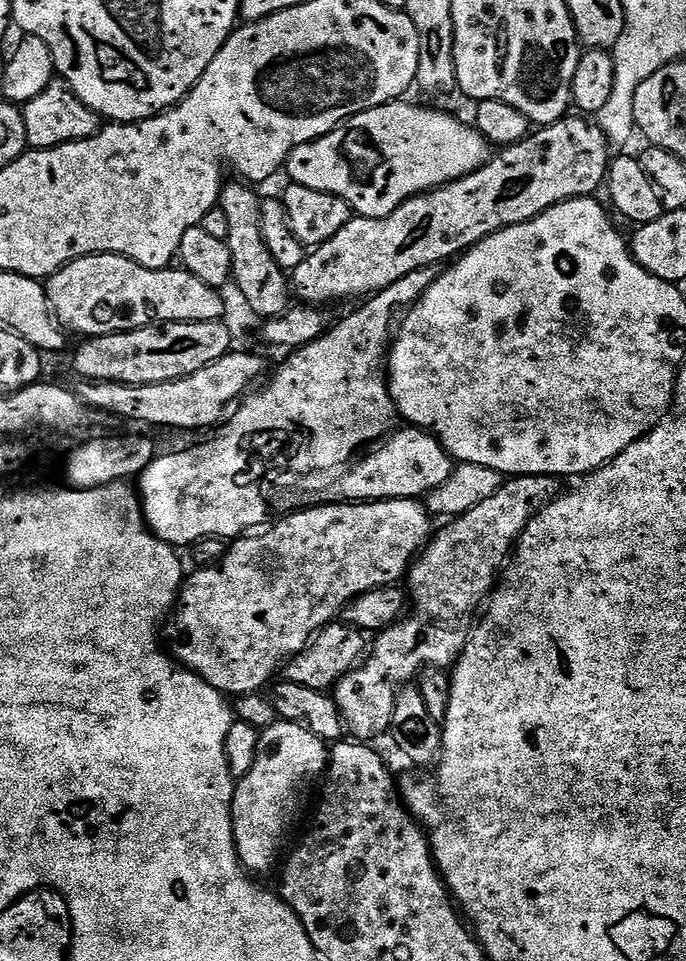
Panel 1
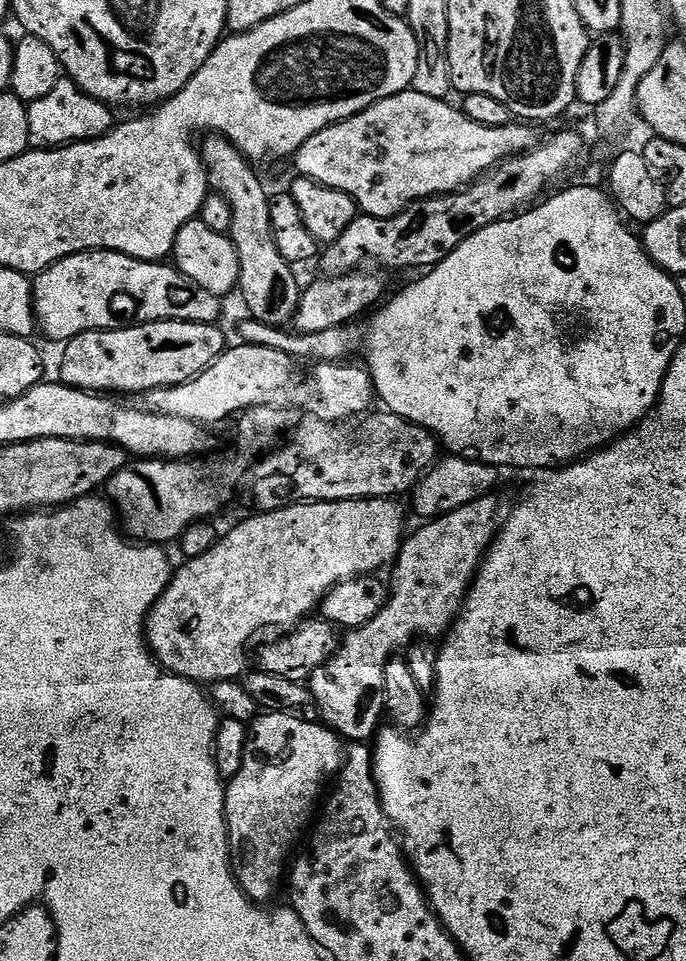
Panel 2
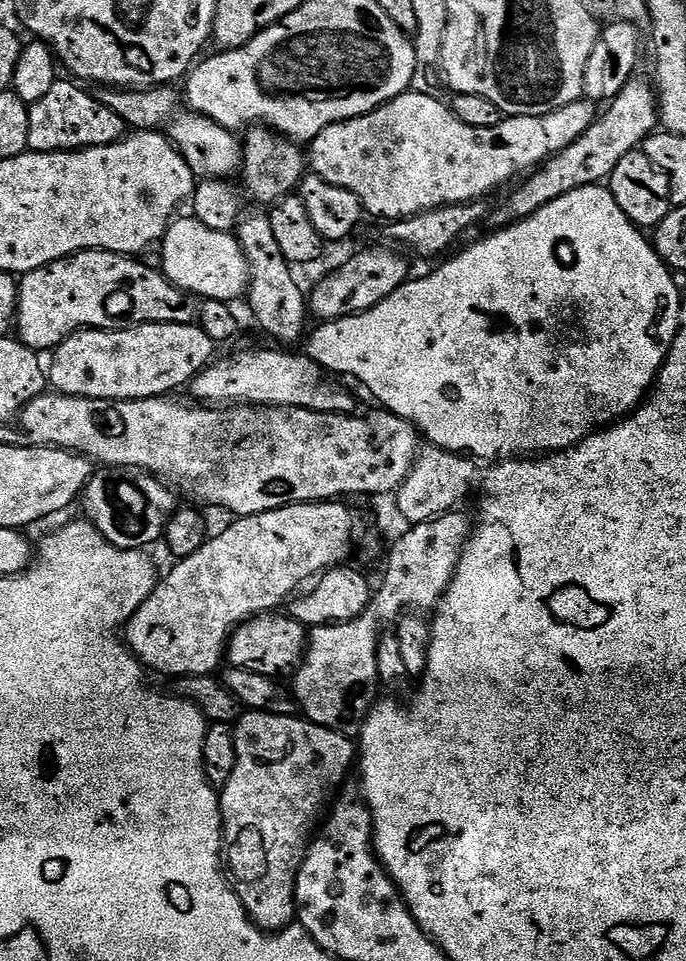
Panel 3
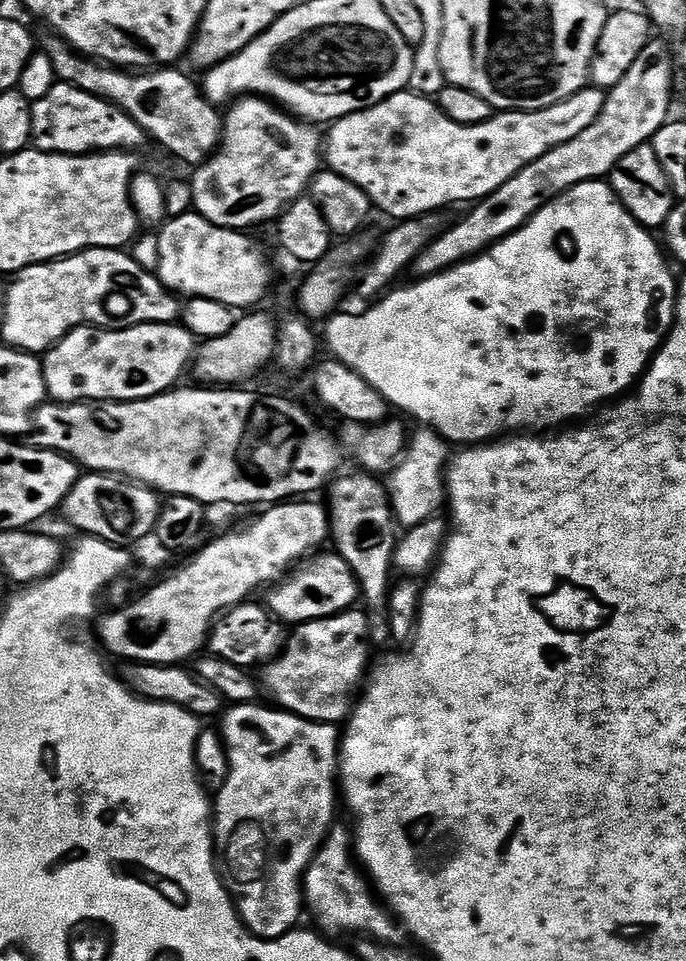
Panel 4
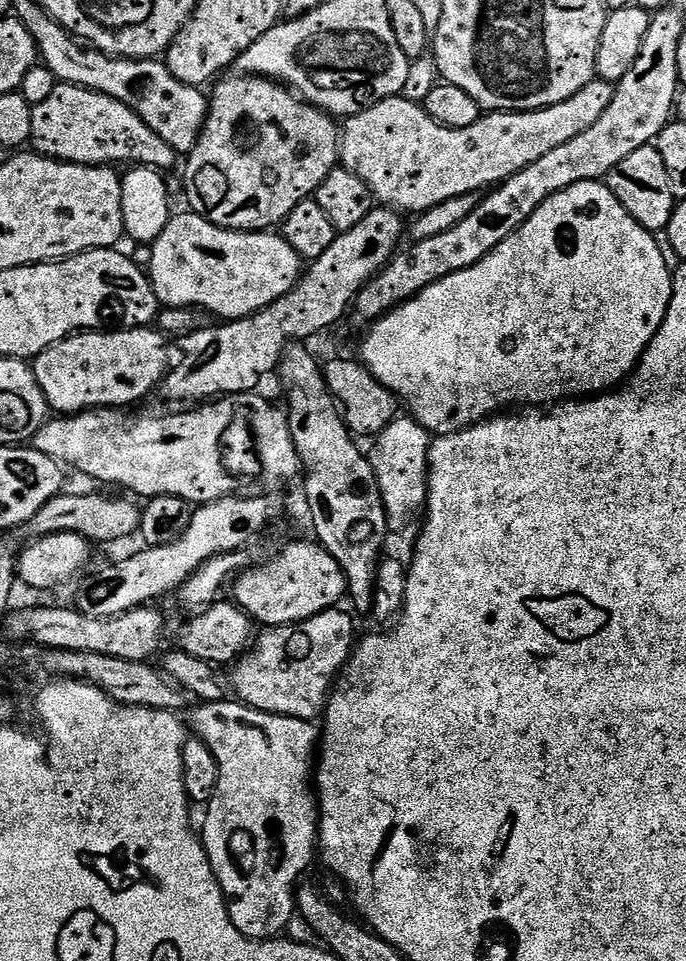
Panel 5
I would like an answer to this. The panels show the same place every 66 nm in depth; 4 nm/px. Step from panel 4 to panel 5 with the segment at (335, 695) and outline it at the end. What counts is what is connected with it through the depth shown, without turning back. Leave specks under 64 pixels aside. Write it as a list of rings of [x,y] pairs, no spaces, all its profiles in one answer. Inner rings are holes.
[[[339,607],[329,608],[321,616],[297,624],[272,626],[264,630],[261,636],[259,633],[252,647],[234,665],[236,673],[230,676],[231,691],[250,708],[309,722],[315,721],[327,709],[333,687],[352,656],[353,647],[358,640],[351,618],[340,611]]]

